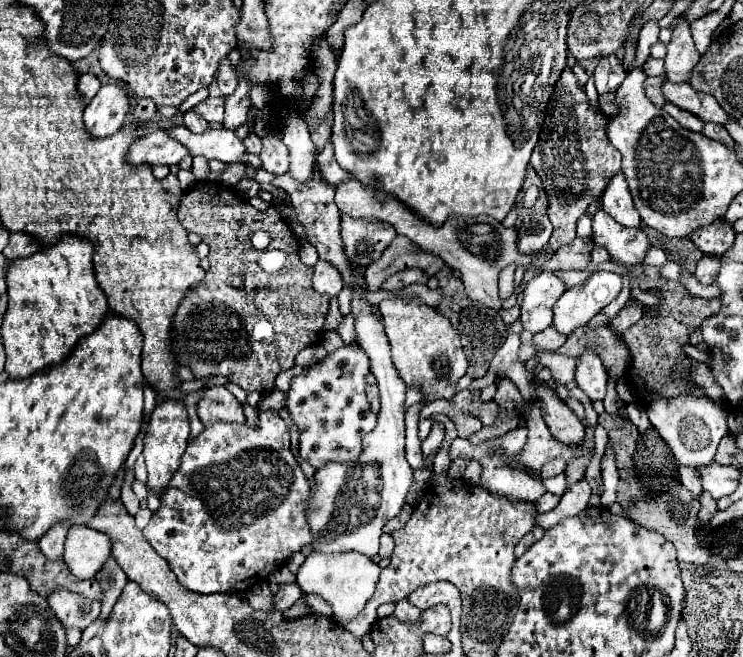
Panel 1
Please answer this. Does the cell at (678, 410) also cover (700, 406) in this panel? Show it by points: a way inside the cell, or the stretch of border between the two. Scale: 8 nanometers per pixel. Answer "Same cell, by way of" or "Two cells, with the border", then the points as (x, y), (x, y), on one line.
Same cell, by way of (689, 406)

